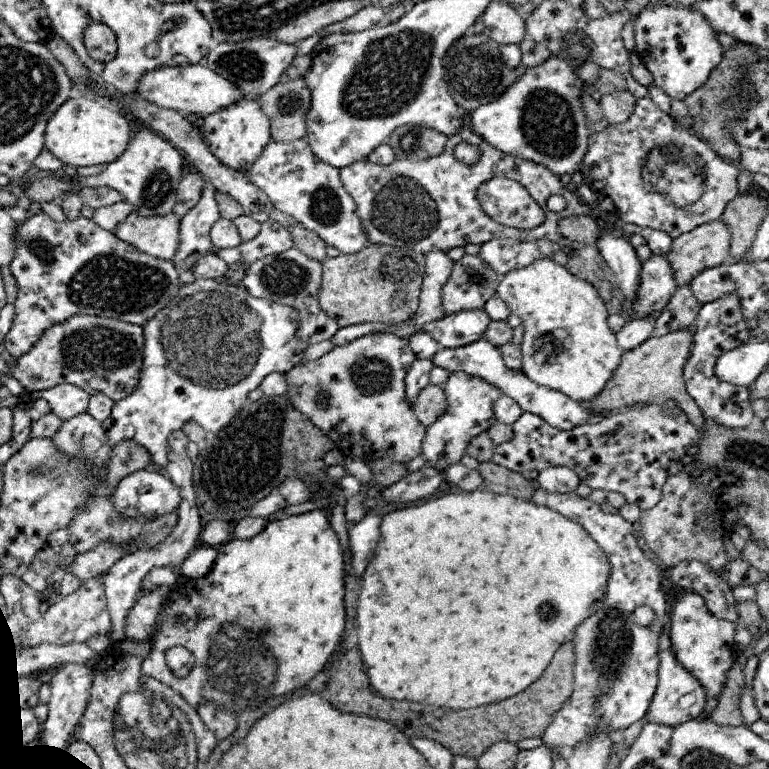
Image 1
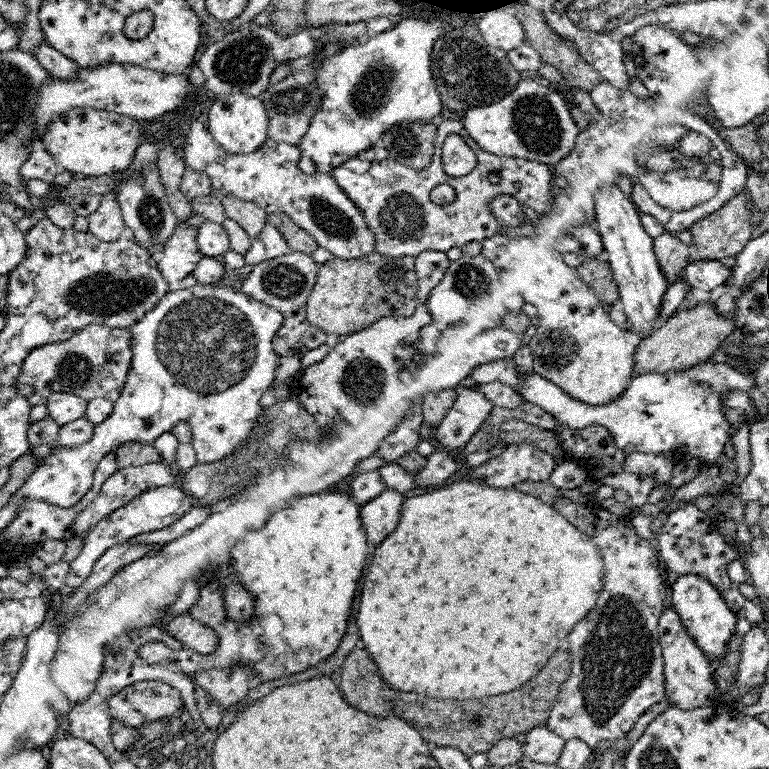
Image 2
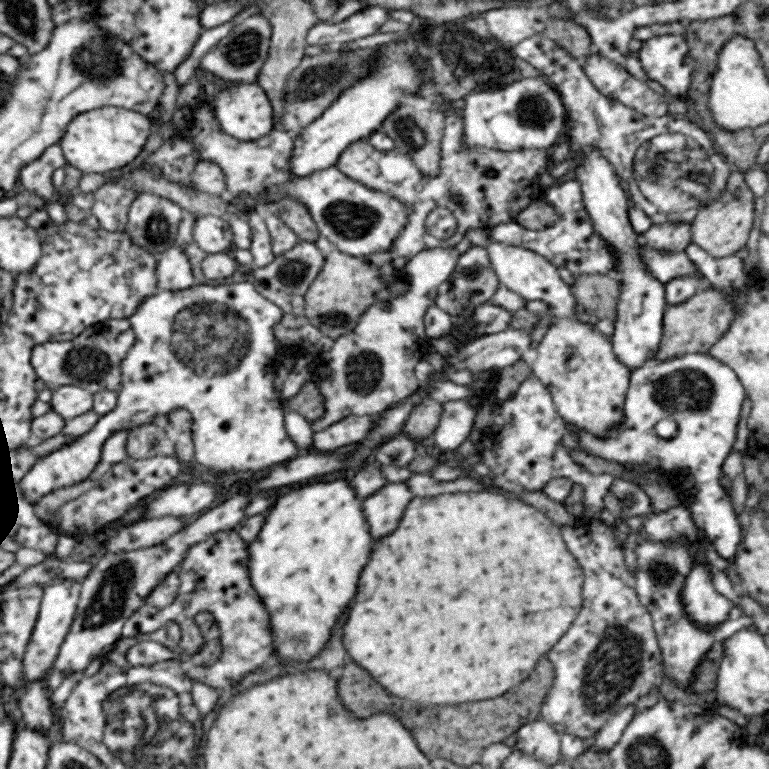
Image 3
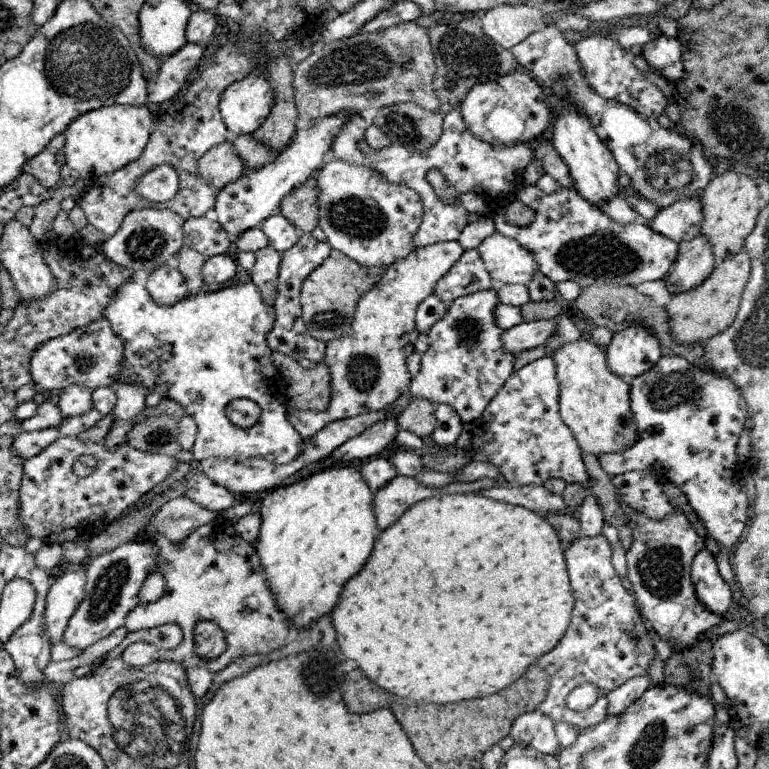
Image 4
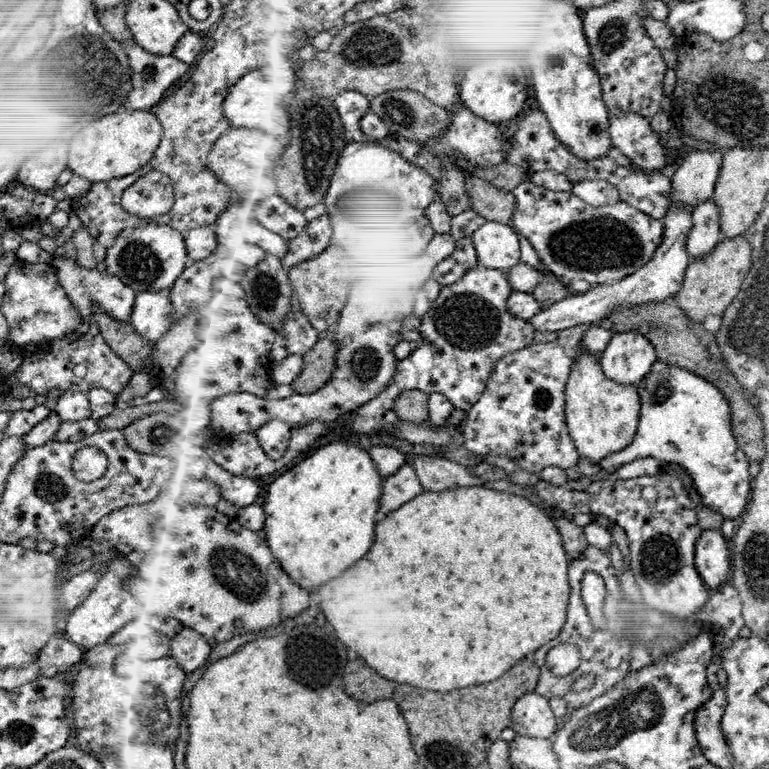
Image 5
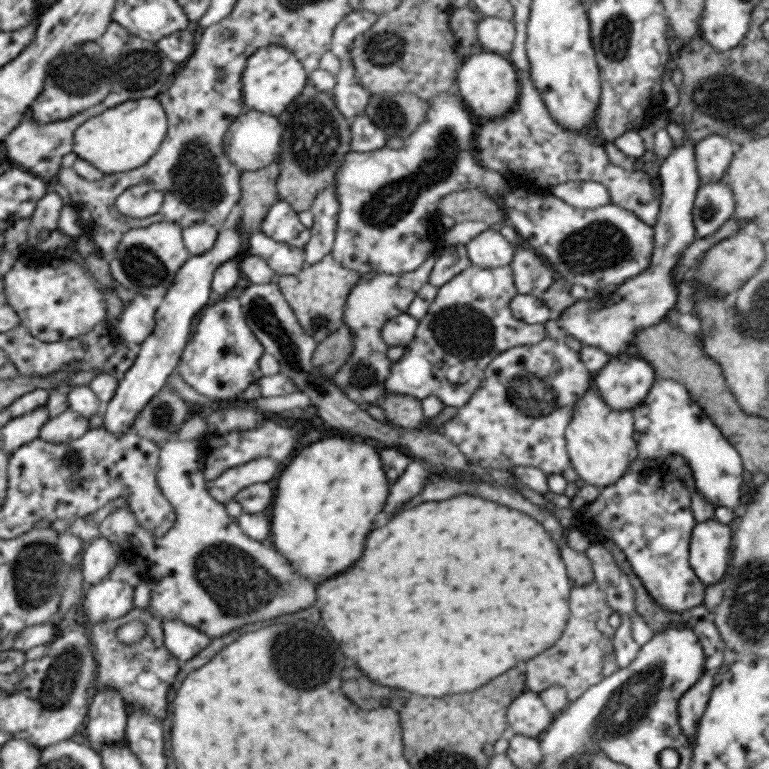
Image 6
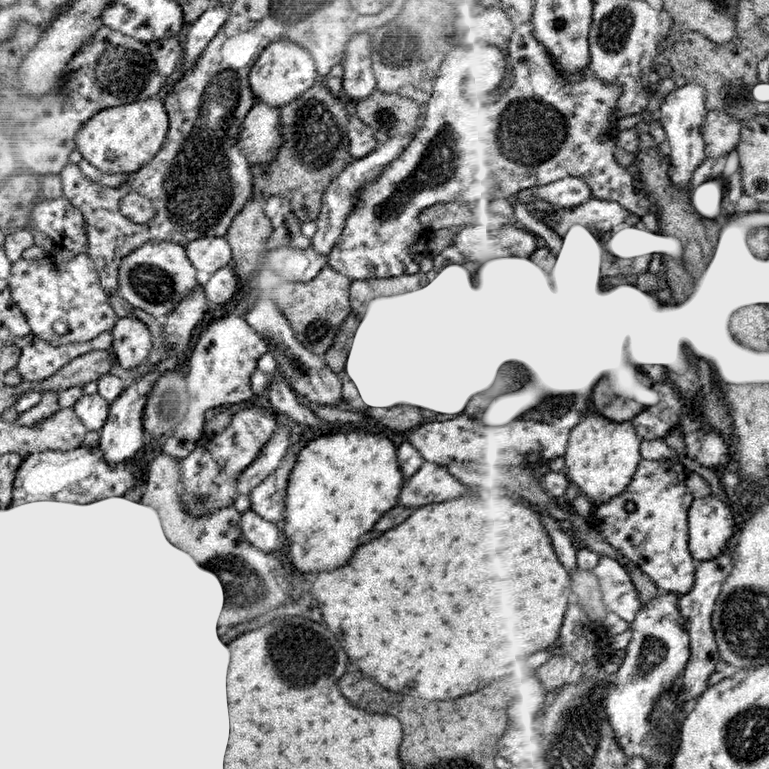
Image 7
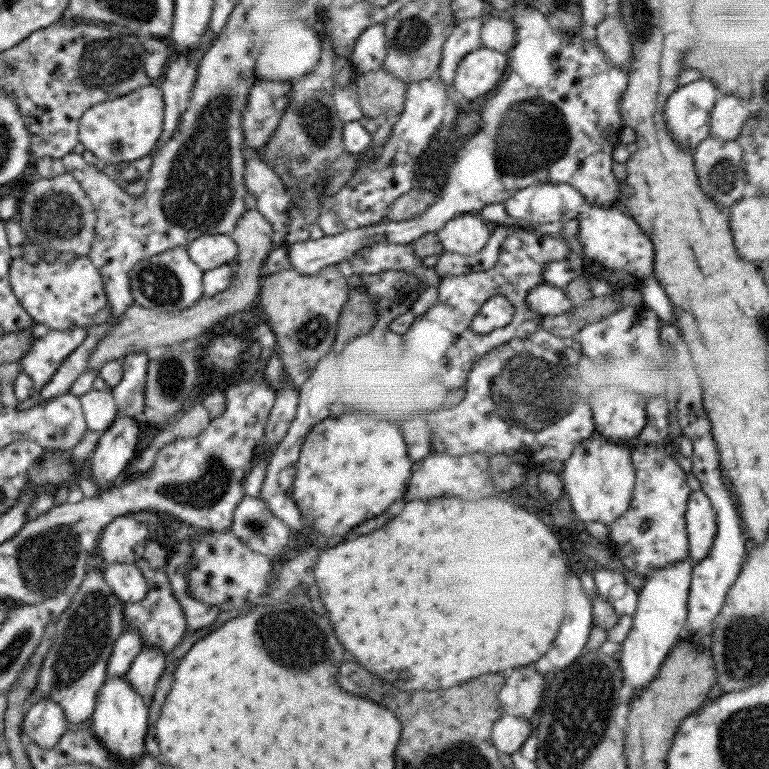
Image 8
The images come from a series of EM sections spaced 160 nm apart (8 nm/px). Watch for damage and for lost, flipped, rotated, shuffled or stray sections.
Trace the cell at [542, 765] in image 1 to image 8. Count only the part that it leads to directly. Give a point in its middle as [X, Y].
[522, 698]

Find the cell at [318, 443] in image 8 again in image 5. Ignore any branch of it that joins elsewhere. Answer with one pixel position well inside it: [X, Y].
[320, 515]

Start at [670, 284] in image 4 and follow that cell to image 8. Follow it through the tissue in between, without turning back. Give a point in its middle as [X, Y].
[720, 168]

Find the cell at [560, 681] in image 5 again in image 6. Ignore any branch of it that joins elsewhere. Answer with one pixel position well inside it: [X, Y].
[584, 657]

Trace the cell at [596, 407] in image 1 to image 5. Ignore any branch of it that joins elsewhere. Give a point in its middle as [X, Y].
[711, 282]

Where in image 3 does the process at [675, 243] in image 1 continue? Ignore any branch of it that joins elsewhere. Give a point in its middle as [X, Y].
[722, 229]

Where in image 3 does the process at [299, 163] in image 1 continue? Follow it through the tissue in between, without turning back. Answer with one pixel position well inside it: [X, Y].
[360, 222]

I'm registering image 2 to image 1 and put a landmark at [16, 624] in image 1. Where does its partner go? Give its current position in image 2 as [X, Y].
[10, 630]

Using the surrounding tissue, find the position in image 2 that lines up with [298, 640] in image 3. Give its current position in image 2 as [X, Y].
[304, 634]

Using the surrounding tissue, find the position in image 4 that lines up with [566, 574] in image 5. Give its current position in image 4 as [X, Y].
[565, 582]

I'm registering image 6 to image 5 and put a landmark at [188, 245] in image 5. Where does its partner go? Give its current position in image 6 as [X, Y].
[189, 237]

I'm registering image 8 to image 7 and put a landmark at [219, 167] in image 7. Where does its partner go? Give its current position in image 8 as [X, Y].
[218, 162]

